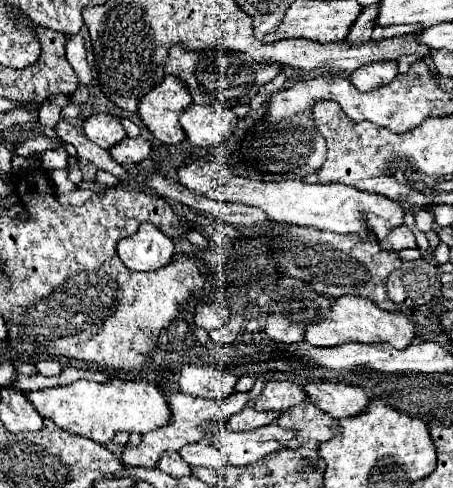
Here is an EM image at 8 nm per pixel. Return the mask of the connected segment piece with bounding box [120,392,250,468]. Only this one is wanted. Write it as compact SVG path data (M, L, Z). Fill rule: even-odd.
M174 392L168 394L168 402L172 408L172 424L168 428L158 428L156 432L148 432L142 436L142 442L138 448L130 448L128 444L122 450L120 460L126 466L142 466L142 468L152 468L156 464L156 460L160 460L162 452L166 450L180 450L186 444L196 444L196 442L204 442L204 438L210 440L210 434L204 434L204 424L212 424L212 422L228 422L232 414L242 412L248 402L250 402L250 394L248 392L234 392L232 396L224 398L224 400L204 400L204 398L196 398L196 396L188 396L184 392Z

